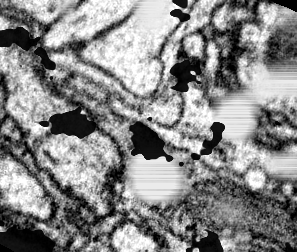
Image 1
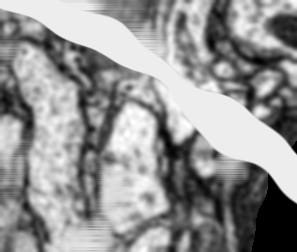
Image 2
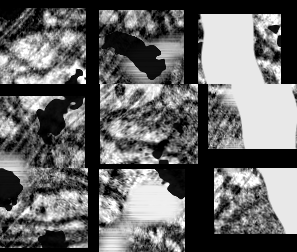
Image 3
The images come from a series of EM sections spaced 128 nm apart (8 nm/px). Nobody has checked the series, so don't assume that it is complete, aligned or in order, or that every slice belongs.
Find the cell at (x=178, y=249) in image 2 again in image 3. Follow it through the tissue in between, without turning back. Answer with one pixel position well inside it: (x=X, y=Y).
(x=49, y=20)

